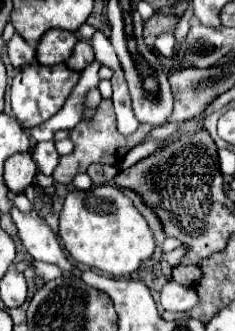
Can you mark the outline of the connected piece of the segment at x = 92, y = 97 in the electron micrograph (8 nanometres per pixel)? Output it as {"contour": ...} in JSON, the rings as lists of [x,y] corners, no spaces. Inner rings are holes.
{"contour":[[[91,90],[85,102],[85,116],[83,116],[83,119],[90,120],[93,117],[91,116],[91,114],[93,114],[93,108],[95,108],[99,102],[101,102],[101,94],[99,90]]]}

